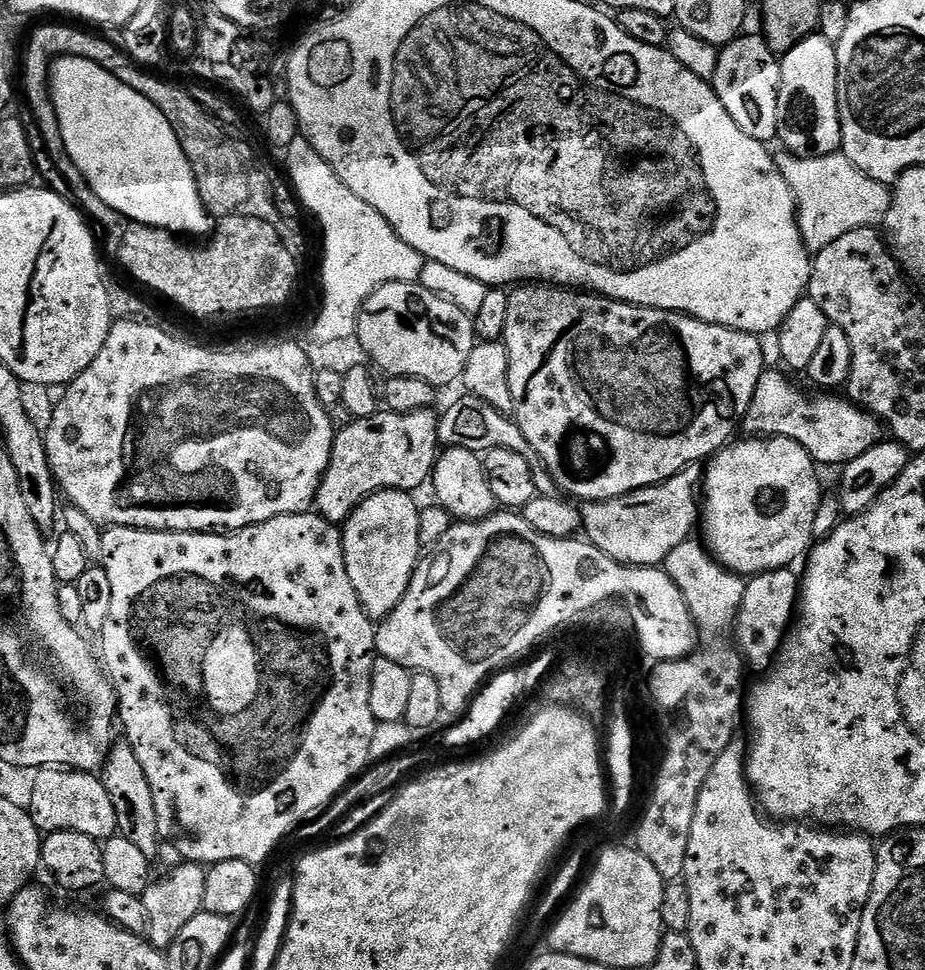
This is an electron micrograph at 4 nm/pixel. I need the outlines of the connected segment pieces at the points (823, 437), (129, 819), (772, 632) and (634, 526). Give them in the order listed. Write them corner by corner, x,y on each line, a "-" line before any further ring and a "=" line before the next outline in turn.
765,370
754,386
754,398
744,415
743,431
752,438
779,438
798,442
807,450
817,465
837,464
843,466
862,458
866,450
885,439
886,429
879,418
840,394
816,394
811,396
799,388
783,371
=
116,742
109,747
108,756
104,759
102,779
106,794
110,794
110,803
114,805
117,833
134,842
142,854
155,857
155,852
162,847
162,841
158,830
158,810
154,810
154,790
150,790
150,782
146,782
146,774
131,744
=
791,567
773,568
747,581
748,589
742,598
740,612
736,615
734,640
749,669
767,670
772,667
784,643
784,637
794,623
802,580
792,571
=
700,464
686,466
666,482
649,488
639,488
625,496
613,500
594,500
579,509
582,532
588,543
598,546
610,558
620,564
630,564
633,568
651,568
663,565
666,554
678,546
678,542
693,535
692,527
697,527
702,516
702,468

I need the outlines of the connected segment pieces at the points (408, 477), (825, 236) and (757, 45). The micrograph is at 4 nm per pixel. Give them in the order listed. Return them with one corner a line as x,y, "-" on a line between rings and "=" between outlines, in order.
423,408
410,414
377,410
373,416
361,420
353,419
346,430
336,432
332,442
332,453
326,474
318,486
318,494
314,505
319,515
326,517
331,524
343,525
348,515
368,496
375,492
398,490
411,494
416,486
426,482
432,475
436,464
440,442
440,422
432,408
=
839,151
829,156
783,155
777,155
775,161
796,199
800,233
809,253
821,252
830,242
842,238
842,234
850,234
850,230
879,225
888,213
892,204
889,185
862,174
862,170
=
741,34
719,49
720,57
711,86
716,97
726,106
726,114
742,126
750,138
765,142
775,141
778,130
778,90
780,89
781,57
773,52
763,35

